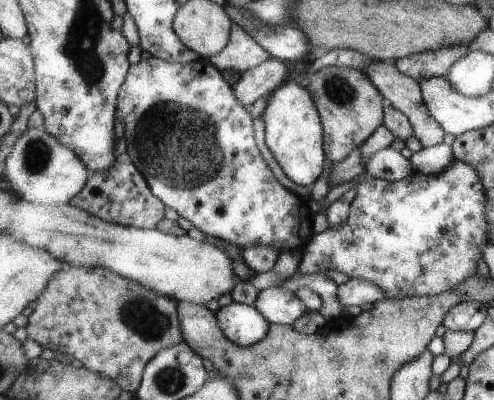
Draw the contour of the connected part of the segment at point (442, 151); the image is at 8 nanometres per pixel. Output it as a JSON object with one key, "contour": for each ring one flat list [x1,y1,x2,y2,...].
{"contour":[[440,144,412,153,409,160,412,162,413,171,438,176,456,162,456,156,452,145]]}

